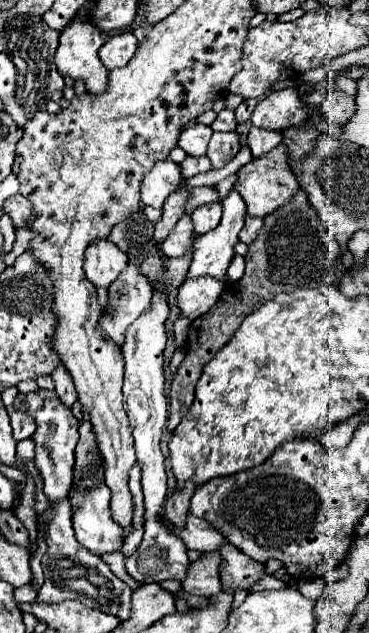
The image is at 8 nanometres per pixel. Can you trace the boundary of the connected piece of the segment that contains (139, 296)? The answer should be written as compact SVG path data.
M129 261L123 273L111 283L109 305L111 313L103 313L101 327L121 347L127 327L151 305L153 287L139 271L139 265Z

